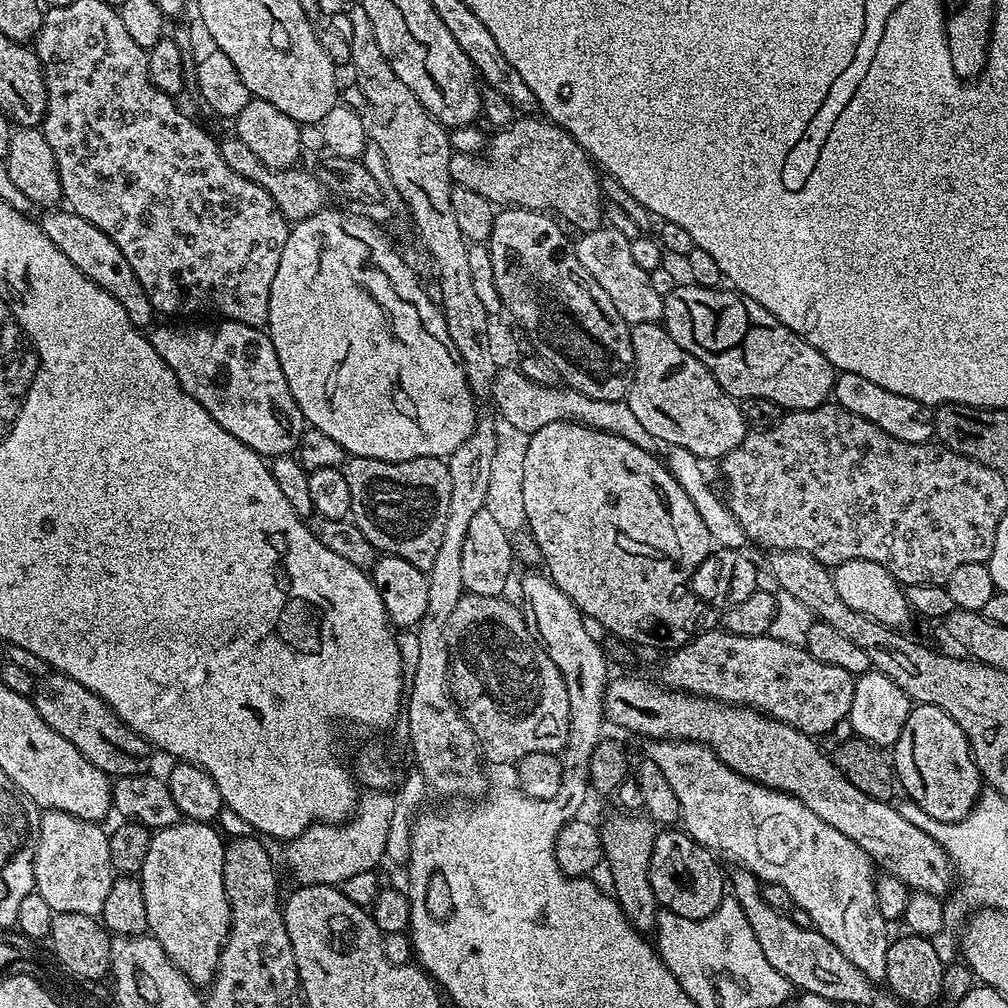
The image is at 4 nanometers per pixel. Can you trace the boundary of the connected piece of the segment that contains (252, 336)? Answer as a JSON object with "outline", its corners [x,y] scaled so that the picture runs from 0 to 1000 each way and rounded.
{"outline":[[[221,315],[210,319],[214,321],[190,321],[194,319],[163,320],[167,321],[157,322],[158,320],[156,320],[154,324],[146,330],[147,337],[153,343],[153,347],[157,347],[159,354],[169,363],[169,367],[173,367],[173,371],[177,375],[177,379],[180,383],[185,387],[185,391],[188,391],[195,397],[195,399],[197,399],[197,401],[208,411],[208,415],[212,415],[212,419],[216,419],[216,423],[220,423],[225,429],[232,431],[232,435],[236,435],[236,438],[248,442],[248,446],[252,446],[257,452],[271,454],[293,449],[294,443],[298,440],[298,433],[302,430],[304,418],[300,411],[300,407],[296,403],[296,399],[292,399],[292,391],[288,391],[288,383],[284,383],[284,371],[280,371],[280,362],[276,360],[276,351],[272,351],[272,339],[267,335],[262,325],[244,323],[235,317],[223,317]]]}

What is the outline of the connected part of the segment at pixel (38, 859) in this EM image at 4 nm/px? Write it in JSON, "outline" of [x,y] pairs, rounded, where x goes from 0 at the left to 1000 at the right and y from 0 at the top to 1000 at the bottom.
{"outline":[[[41,805],[34,843],[34,884],[46,891],[46,899],[50,899],[53,906],[98,910],[101,899],[105,899],[105,887],[109,887],[113,862],[109,855],[107,825],[99,820],[96,814],[73,812],[73,808]]]}

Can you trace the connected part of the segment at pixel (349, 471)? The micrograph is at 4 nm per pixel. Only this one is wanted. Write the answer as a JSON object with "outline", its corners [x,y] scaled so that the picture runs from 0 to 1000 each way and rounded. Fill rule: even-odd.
{"outline":[[[345,452],[339,464],[347,482],[348,515],[367,534],[374,549],[403,554],[407,562],[424,565],[431,562],[442,510],[446,507],[446,466],[436,452],[383,458]]]}

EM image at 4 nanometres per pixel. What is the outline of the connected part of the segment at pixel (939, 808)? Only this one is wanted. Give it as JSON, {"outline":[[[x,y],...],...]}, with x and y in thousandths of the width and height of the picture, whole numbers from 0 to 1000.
{"outline":[[[909,698],[906,701],[887,739],[887,761],[892,781],[901,789],[898,791],[931,815],[958,812],[972,792],[974,771],[960,745],[958,728],[931,700]]]}

